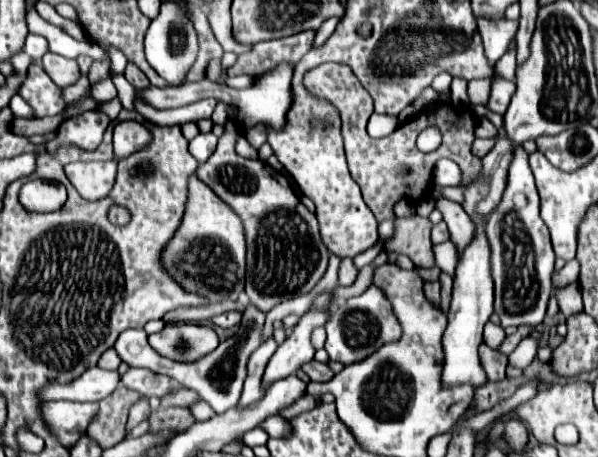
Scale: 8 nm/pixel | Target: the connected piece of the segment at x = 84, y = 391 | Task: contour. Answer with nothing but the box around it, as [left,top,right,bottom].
[38,366,120,402]

